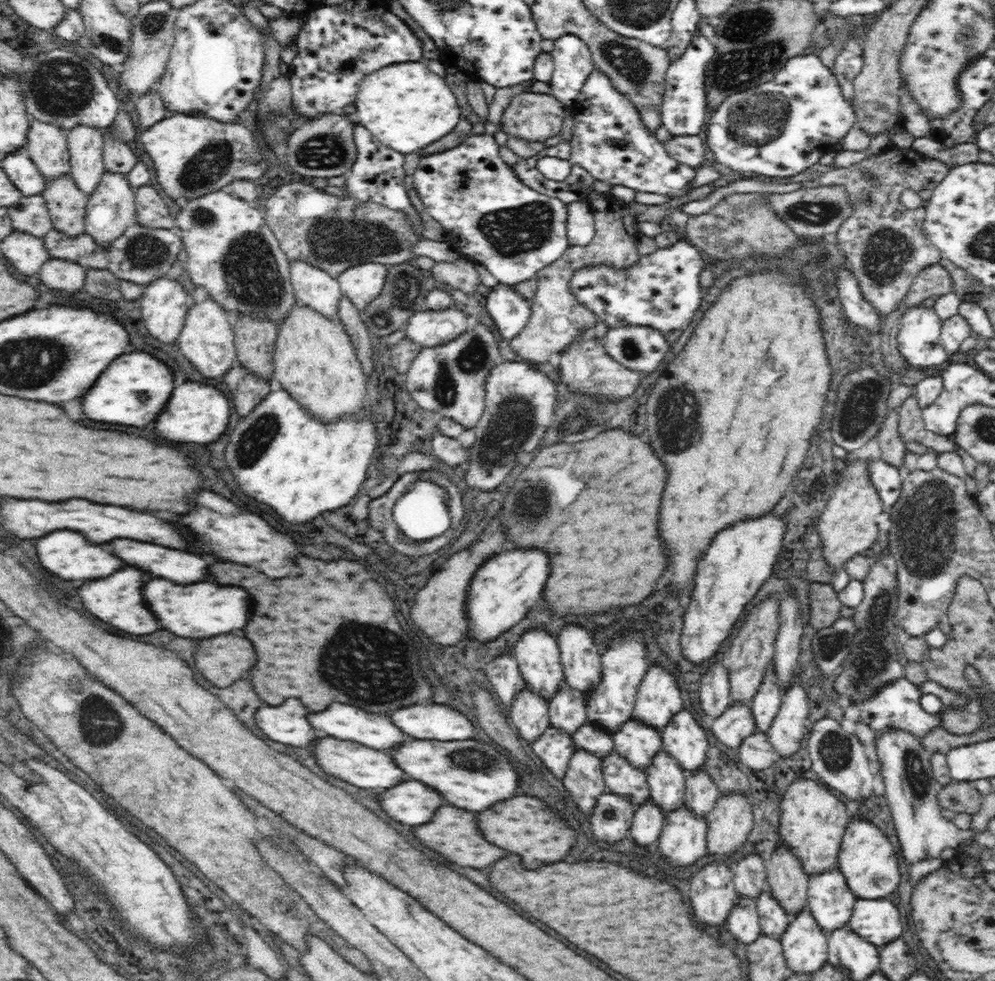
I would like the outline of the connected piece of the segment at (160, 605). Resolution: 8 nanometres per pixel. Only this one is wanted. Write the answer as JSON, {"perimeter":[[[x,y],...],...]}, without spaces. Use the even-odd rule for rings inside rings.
{"perimeter":[[[164,578],[150,580],[150,604],[154,604],[154,612],[158,612],[162,628],[184,638],[212,638],[240,630],[252,618],[254,606],[250,594],[238,586],[218,586],[210,582],[182,586]]]}

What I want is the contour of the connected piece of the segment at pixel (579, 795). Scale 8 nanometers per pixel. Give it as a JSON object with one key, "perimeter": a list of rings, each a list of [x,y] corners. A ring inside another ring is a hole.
{"perimeter":[[[588,749],[575,751],[562,779],[572,800],[582,812],[590,812],[598,797],[608,792],[602,774],[602,758]]]}

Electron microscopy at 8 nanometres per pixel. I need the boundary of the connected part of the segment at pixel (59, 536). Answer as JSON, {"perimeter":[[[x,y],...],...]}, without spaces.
{"perimeter":[[[74,530],[52,532],[44,538],[40,538],[36,544],[36,550],[38,550],[38,558],[40,558],[42,566],[48,568],[52,574],[66,578],[66,580],[104,578],[104,576],[110,576],[124,566],[124,562],[118,556],[114,556],[112,552],[108,552],[106,546],[90,544],[80,532],[74,532]]]}

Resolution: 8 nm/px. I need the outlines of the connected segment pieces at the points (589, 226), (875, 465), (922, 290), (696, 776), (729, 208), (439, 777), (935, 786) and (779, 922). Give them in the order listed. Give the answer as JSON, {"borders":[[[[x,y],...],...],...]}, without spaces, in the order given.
{"borders":[[[[586,201],[567,203],[567,239],[571,245],[586,246],[594,237],[594,215]]],[[[881,460],[872,462],[870,464],[870,480],[878,489],[878,495],[886,508],[898,500],[900,488],[902,488],[902,478],[900,478],[900,472],[896,467],[881,462]]],[[[940,263],[923,268],[906,293],[903,303],[907,308],[921,304],[930,297],[942,296],[942,294],[954,293],[950,273]]],[[[702,768],[688,773],[685,785],[683,804],[698,816],[706,816],[722,795],[718,785]]],[[[734,193],[720,200],[710,212],[695,218],[688,217],[685,226],[686,240],[700,251],[710,256],[725,258],[746,258],[770,254],[770,257],[787,257],[787,254],[798,244],[797,237],[778,216],[778,212],[770,207],[769,196],[761,193]]],[[[476,737],[470,740],[412,740],[410,744],[406,744],[406,748],[398,748],[398,752],[390,752],[390,756],[394,758],[394,763],[398,767],[402,767],[406,773],[410,773],[412,780],[417,780],[425,785],[430,785],[440,792],[446,792],[446,802],[448,805],[458,806],[458,808],[470,808],[474,812],[482,812],[492,808],[494,804],[516,796],[518,790],[518,782],[520,782],[520,774],[518,770],[512,766],[510,758],[500,754],[496,748],[492,748],[490,744],[480,744],[476,742]]],[[[886,728],[875,738],[873,754],[878,762],[878,772],[885,784],[885,798],[906,863],[911,865],[928,858],[940,858],[944,848],[960,851],[973,840],[972,829],[962,830],[952,821],[940,815],[941,806],[937,801],[942,786],[933,777],[931,752],[922,745],[918,735],[902,728]]],[[[770,888],[758,895],[756,906],[760,915],[761,934],[782,936],[795,919],[796,914],[786,912],[786,909],[772,897]]]]}

